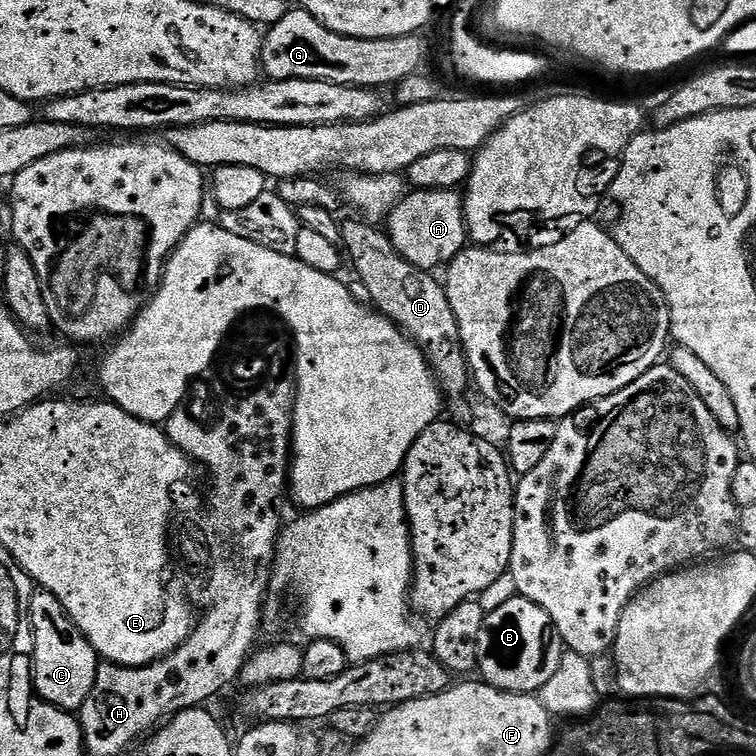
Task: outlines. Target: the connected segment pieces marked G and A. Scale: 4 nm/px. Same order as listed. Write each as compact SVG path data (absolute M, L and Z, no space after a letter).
M296 6L289 10L286 18L282 18L282 22L267 29L260 46L260 67L268 80L310 78L380 90L383 84L395 86L399 80L405 80L425 67L428 44L422 37L413 34L367 40L339 36L334 30L322 26L318 18Z
M417 188L409 191L404 199L399 200L386 217L386 231L390 242L394 242L394 250L406 258L414 266L425 270L436 270L436 267L451 264L452 259L463 252L469 243L468 226L464 217L464 197L457 189L422 190Z

